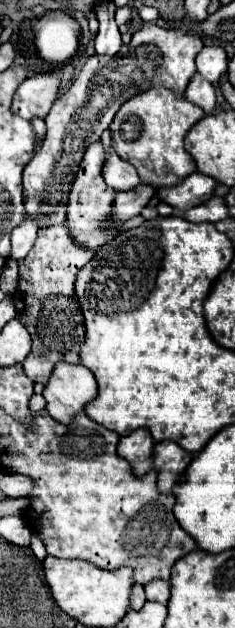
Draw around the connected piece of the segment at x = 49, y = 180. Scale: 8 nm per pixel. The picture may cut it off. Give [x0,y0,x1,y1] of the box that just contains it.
[23,24,203,228]

